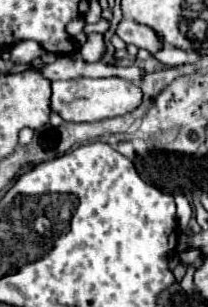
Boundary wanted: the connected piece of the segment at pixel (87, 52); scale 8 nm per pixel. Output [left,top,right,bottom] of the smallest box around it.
[79,33,105,61]

